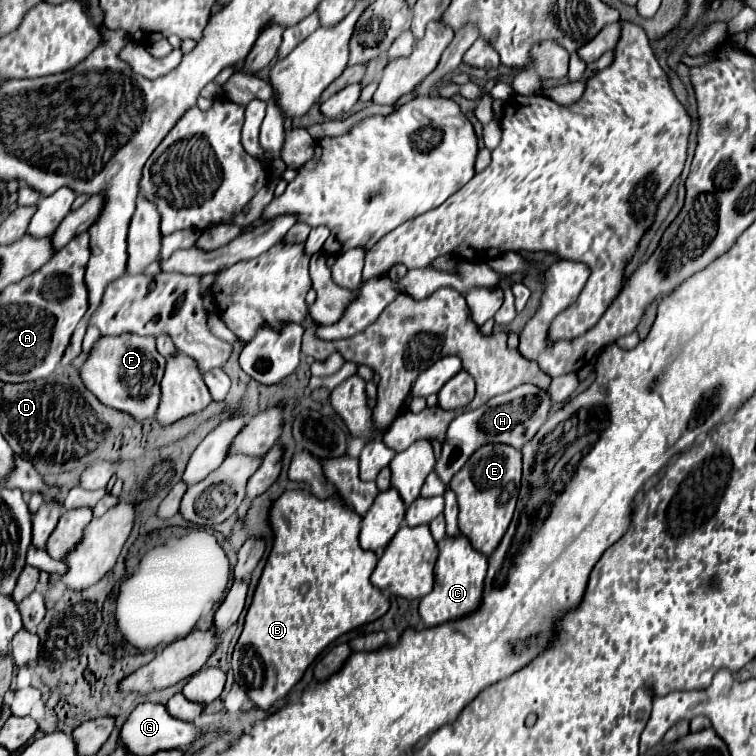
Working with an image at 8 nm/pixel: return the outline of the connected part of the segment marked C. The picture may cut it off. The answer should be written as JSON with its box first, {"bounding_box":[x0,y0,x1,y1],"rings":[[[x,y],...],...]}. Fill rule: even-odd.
{"bounding_box":[419,491,487,627],"rings":[[[445,491],[443,497],[445,497],[445,511],[443,511],[445,519],[443,519],[443,515],[439,515],[429,525],[435,541],[439,541],[439,559],[435,565],[435,587],[419,603],[419,615],[425,623],[425,627],[437,627],[441,623],[455,621],[455,619],[461,619],[461,617],[477,611],[477,605],[481,605],[481,599],[483,599],[483,579],[487,573],[487,557],[481,555],[479,551],[475,551],[471,547],[471,543],[463,535],[459,535],[459,527],[457,527],[459,507],[455,501],[455,493]],[[445,521],[447,521],[447,535],[449,535],[447,539],[443,539],[445,537]]]}

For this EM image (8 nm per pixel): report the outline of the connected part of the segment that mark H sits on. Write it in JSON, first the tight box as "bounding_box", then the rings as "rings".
{"bounding_box":[433,385,553,485],"rings":[[[521,385],[509,393],[493,397],[481,409],[477,407],[473,411],[457,415],[449,423],[449,429],[447,429],[449,433],[445,433],[445,443],[441,447],[441,455],[433,469],[435,475],[445,485],[449,485],[453,475],[465,465],[465,459],[469,459],[469,455],[473,455],[473,451],[477,451],[477,447],[483,447],[485,443],[503,443],[503,445],[521,449],[537,433],[537,429],[545,423],[545,419],[551,415],[549,413],[551,407],[553,405],[547,391],[541,391],[535,385]]]}

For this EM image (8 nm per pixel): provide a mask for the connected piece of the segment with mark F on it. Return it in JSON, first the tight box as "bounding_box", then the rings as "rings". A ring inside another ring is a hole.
{"bounding_box":[81,335,165,423],"rings":[[[117,335],[117,337],[101,337],[83,369],[81,369],[81,379],[101,403],[107,407],[113,407],[117,411],[125,411],[139,423],[145,419],[151,419],[157,411],[159,405],[159,383],[165,371],[165,359],[157,353],[155,349],[155,339],[153,337],[139,337],[139,335]]]}

